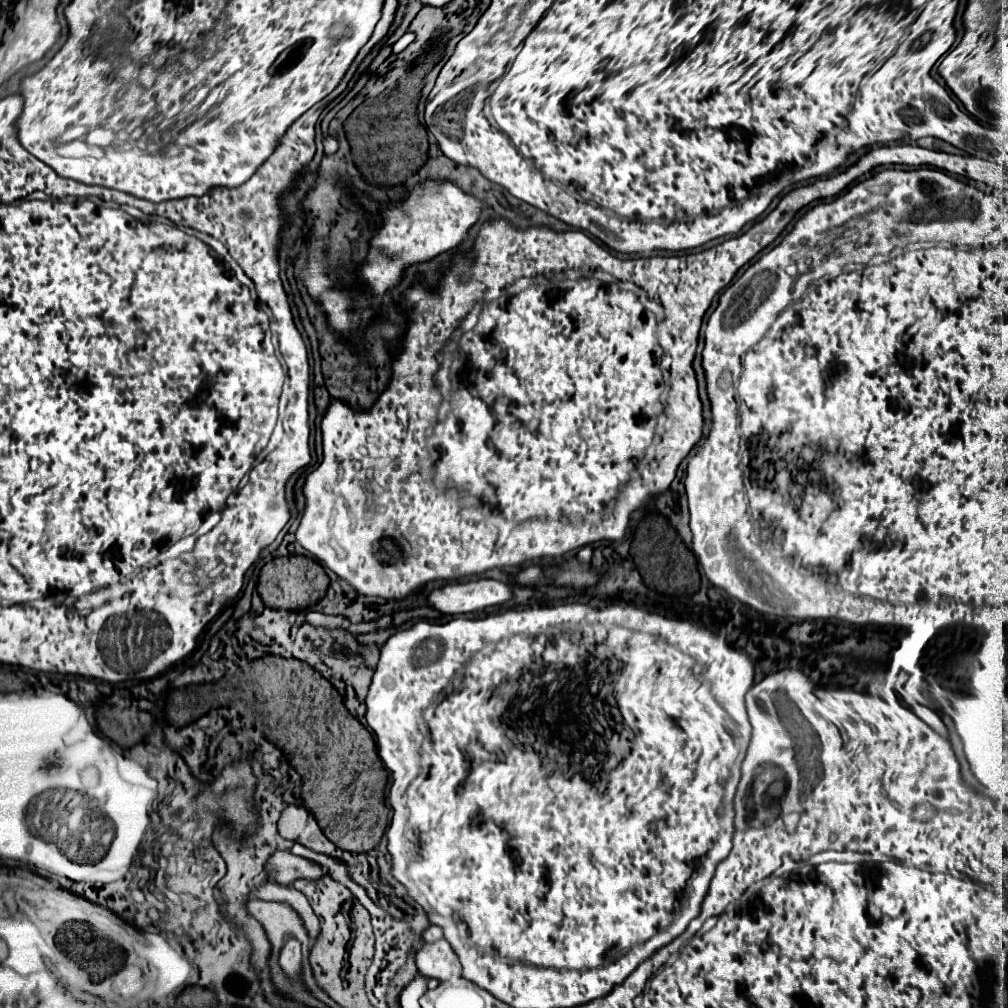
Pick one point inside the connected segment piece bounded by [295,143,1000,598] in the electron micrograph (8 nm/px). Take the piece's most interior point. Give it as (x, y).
(574, 458)

